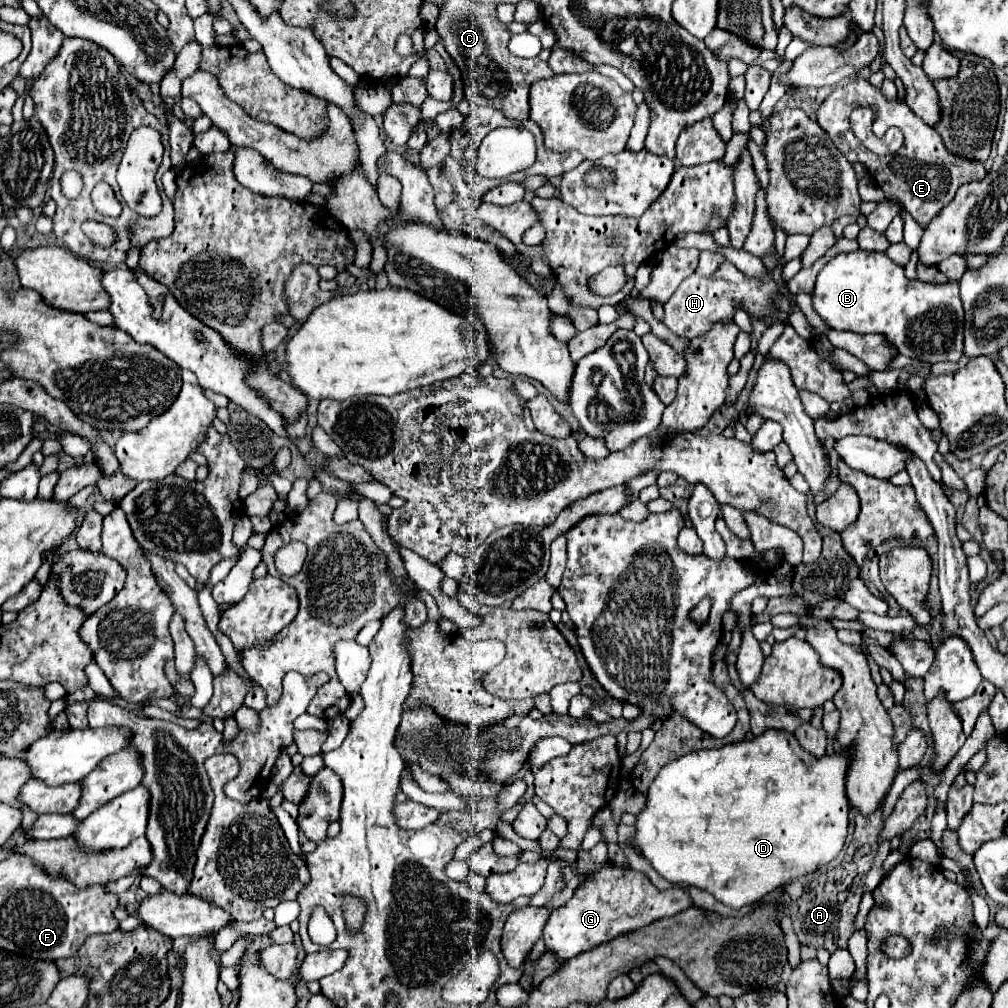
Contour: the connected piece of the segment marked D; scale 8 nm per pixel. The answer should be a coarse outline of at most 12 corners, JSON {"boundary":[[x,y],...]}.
{"boundary":[[850,752],[666,764],[634,844],[730,908],[828,864]]}

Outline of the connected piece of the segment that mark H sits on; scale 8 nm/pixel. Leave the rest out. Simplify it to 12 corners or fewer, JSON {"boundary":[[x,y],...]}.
{"boundary":[[722,262],[688,276],[664,304],[666,326],[694,338],[730,320],[734,304],[768,314],[780,290]]}

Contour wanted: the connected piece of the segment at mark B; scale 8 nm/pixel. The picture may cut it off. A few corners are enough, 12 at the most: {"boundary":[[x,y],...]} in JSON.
{"boundary":[[882,252],[834,256],[814,310],[920,362],[962,356],[958,284]]}

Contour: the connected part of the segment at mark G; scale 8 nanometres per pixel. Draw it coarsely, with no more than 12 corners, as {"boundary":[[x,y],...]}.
{"boundary":[[606,862],[542,936],[568,960],[690,906]]}

